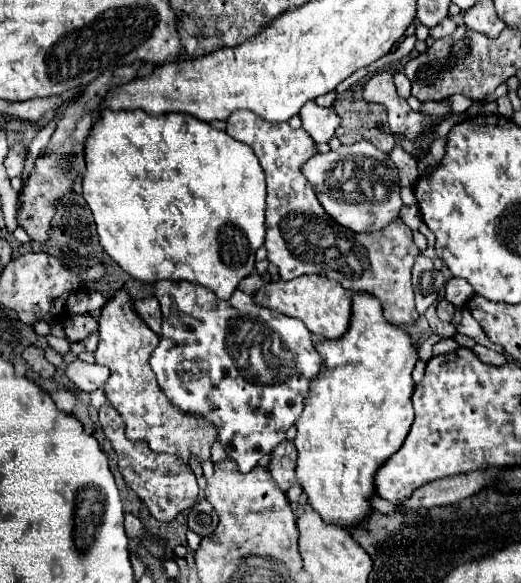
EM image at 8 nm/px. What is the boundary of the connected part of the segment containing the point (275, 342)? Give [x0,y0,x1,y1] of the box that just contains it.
[149,281,321,473]

